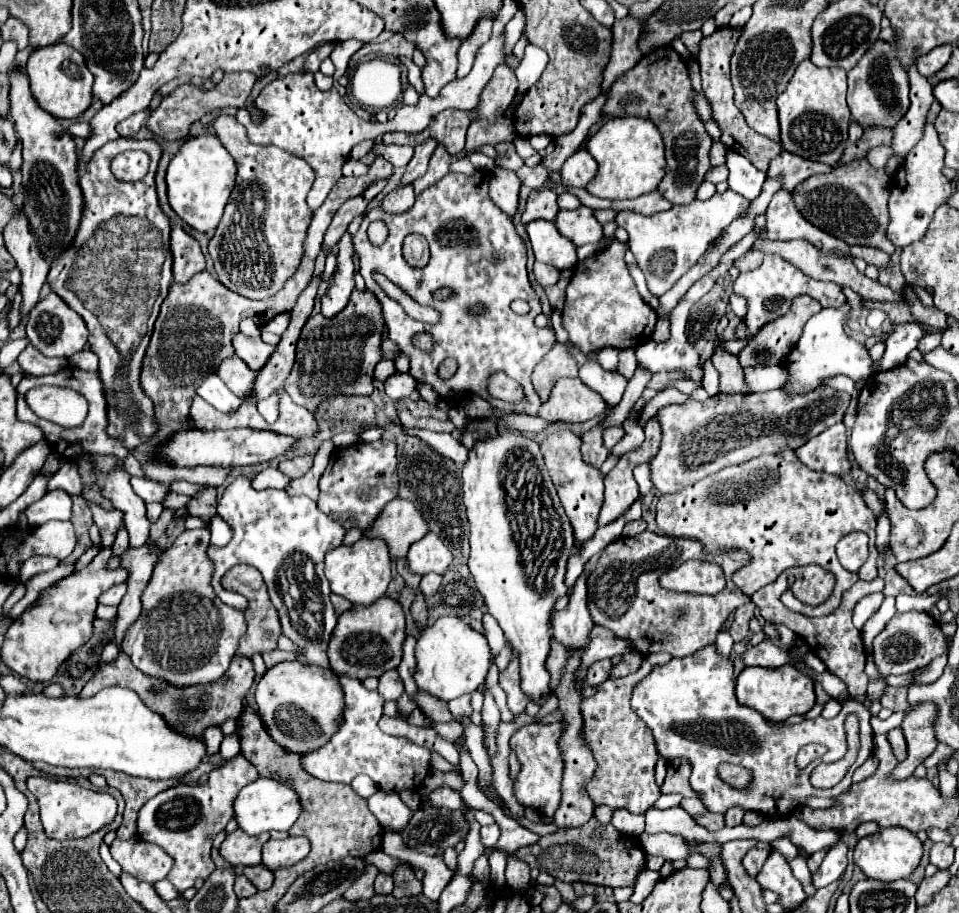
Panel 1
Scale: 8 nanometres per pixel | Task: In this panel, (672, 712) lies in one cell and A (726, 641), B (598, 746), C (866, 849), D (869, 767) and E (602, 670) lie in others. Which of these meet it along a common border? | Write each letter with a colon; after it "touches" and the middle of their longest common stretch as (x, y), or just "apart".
A: touches (717, 651)
B: touches (635, 712)
C: apart
D: touches (859, 766)
E: apart

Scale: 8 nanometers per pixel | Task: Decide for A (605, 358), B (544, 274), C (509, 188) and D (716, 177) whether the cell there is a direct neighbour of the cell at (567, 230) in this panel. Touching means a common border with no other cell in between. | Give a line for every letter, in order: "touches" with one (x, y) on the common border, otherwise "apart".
A: apart
B: apart
C: apart
D: apart

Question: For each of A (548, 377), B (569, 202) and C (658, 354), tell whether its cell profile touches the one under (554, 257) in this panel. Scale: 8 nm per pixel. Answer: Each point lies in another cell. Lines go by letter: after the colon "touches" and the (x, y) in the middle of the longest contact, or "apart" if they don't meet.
A: apart
B: apart
C: apart

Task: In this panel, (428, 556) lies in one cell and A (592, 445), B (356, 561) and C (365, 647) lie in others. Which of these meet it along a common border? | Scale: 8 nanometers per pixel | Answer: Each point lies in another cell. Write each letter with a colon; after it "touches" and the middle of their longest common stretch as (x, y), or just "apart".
A: apart
B: apart
C: apart

